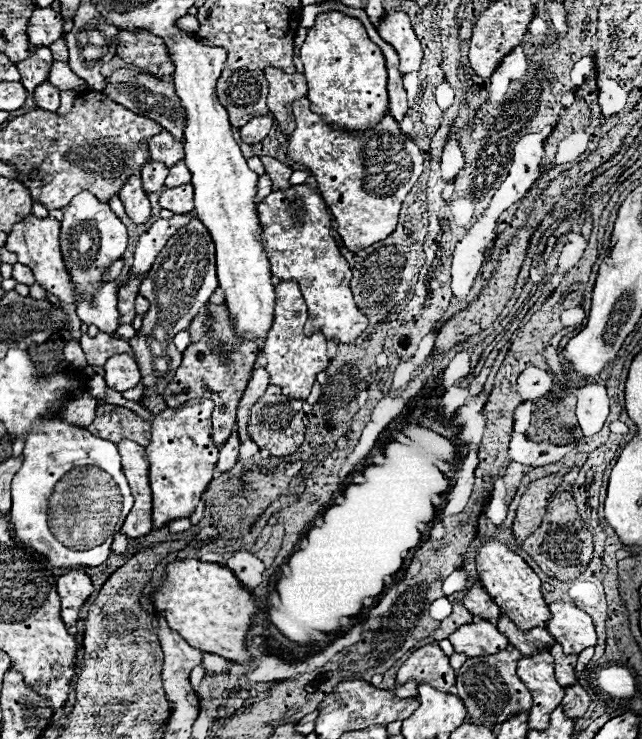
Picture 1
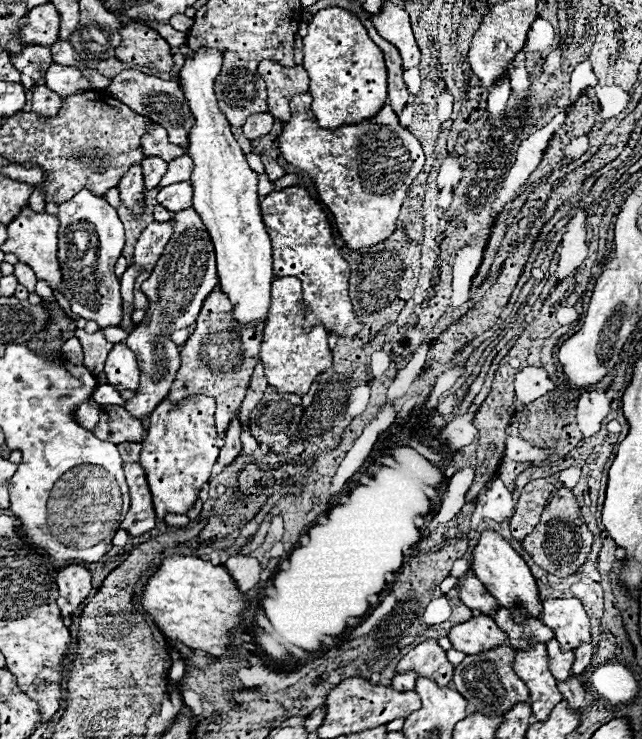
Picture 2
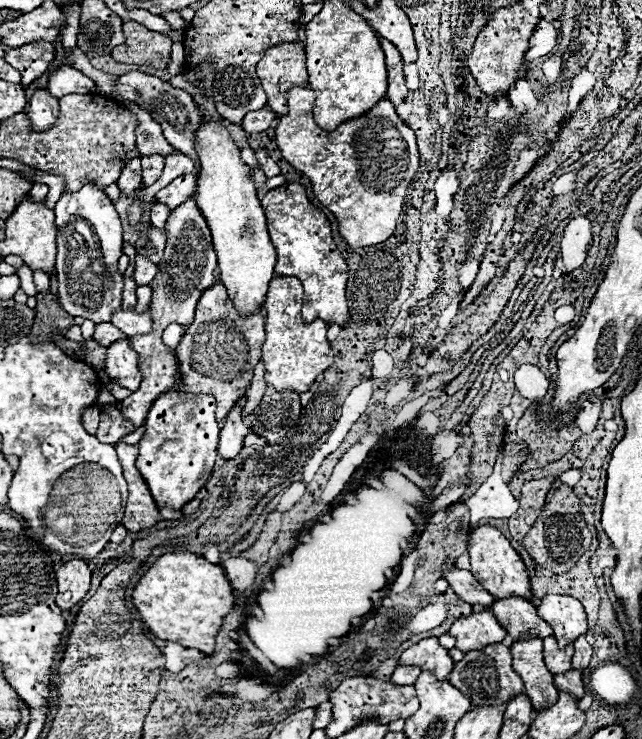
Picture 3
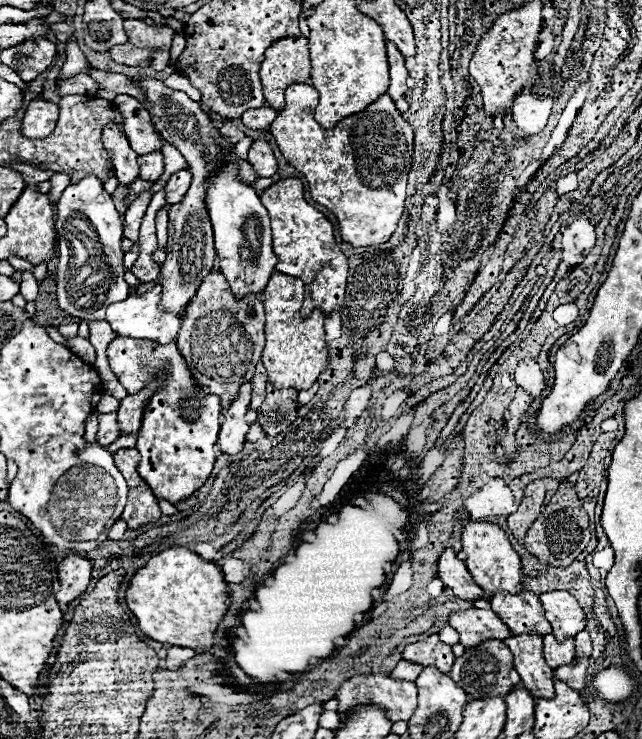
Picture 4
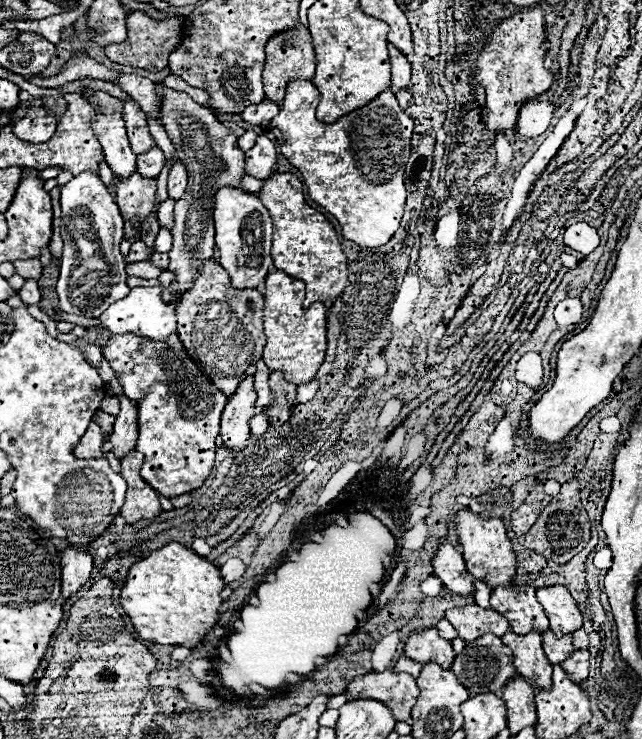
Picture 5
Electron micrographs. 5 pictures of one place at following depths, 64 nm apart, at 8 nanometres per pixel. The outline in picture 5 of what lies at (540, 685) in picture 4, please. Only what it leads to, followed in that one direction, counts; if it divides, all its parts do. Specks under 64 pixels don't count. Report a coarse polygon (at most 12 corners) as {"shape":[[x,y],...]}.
{"shape":[[508,632],[518,674],[536,692],[550,688],[552,664],[538,632]]}

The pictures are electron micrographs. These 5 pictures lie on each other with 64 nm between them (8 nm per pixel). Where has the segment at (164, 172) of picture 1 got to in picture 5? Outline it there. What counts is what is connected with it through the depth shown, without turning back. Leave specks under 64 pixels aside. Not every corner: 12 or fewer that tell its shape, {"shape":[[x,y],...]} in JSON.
{"shape":[[158,146],[138,156],[138,174],[156,178],[164,168]]}

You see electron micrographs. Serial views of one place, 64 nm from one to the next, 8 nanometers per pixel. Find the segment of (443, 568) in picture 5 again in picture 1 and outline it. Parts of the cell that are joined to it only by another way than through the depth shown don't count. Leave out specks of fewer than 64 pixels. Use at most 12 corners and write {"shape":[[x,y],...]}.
{"shape":[[480,584],[462,602],[472,616],[496,624],[502,614]]}

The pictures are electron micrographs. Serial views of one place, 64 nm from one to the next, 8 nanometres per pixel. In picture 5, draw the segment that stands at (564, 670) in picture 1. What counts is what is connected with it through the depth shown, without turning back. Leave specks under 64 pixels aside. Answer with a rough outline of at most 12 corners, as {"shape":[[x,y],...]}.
{"shape":[[542,632],[542,646],[550,664],[560,664],[574,652],[572,636],[556,638]]}

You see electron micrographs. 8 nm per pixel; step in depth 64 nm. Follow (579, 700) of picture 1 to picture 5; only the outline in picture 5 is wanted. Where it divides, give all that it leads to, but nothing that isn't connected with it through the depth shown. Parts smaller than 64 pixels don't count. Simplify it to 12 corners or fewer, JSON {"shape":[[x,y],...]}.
{"shape":[[576,650],[562,662],[572,682],[588,678],[588,650]]}

